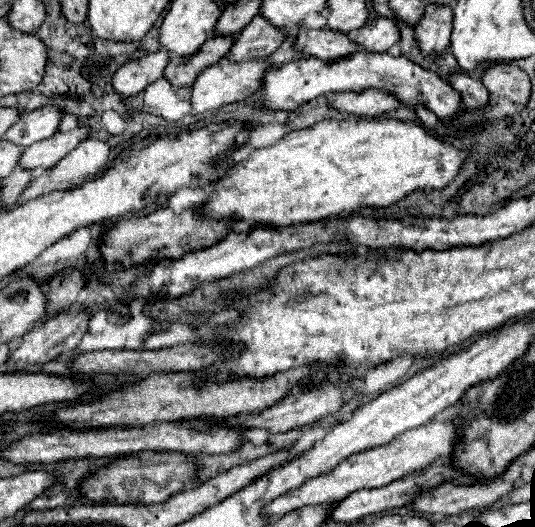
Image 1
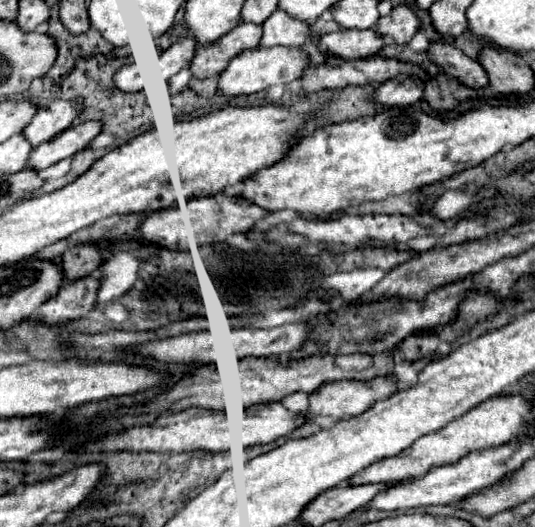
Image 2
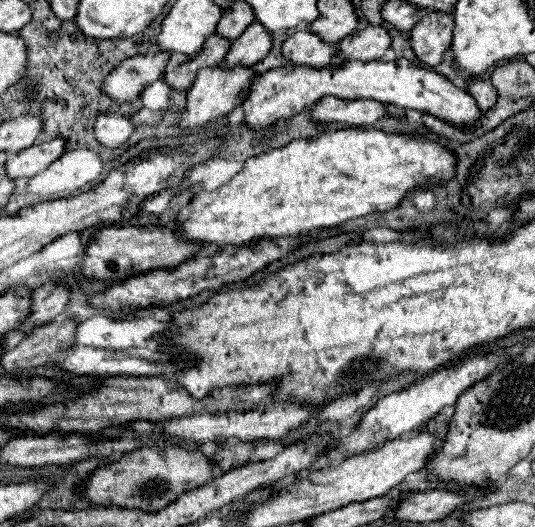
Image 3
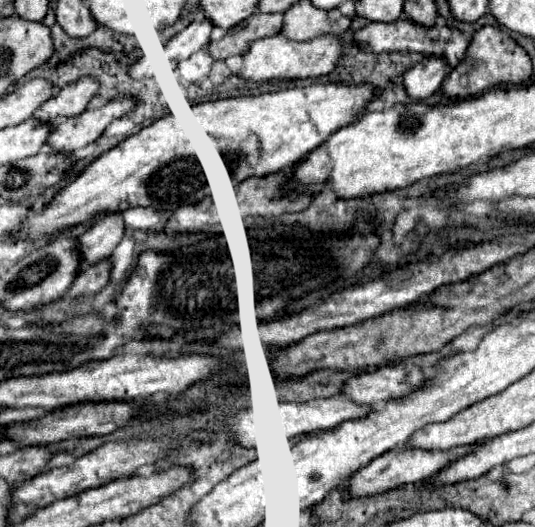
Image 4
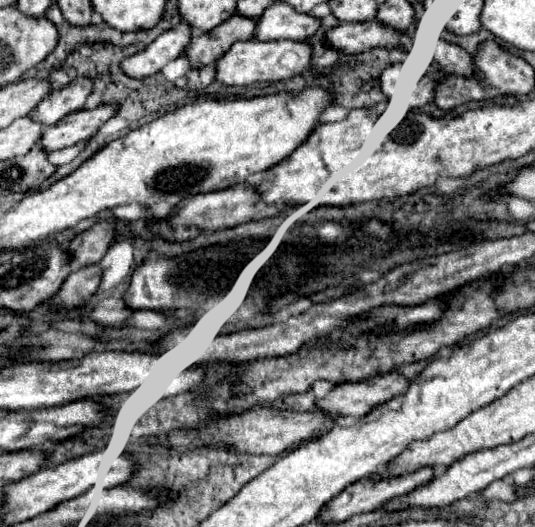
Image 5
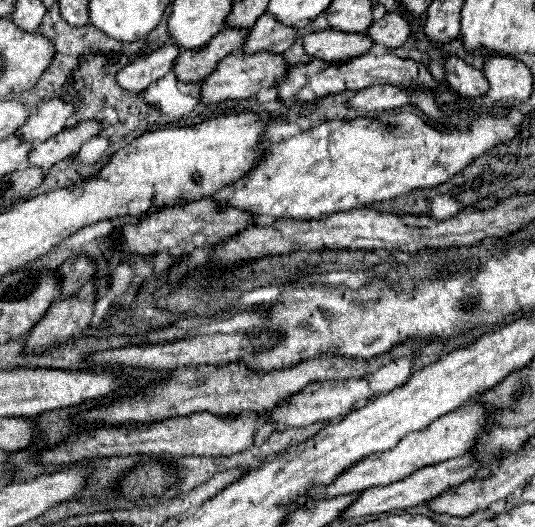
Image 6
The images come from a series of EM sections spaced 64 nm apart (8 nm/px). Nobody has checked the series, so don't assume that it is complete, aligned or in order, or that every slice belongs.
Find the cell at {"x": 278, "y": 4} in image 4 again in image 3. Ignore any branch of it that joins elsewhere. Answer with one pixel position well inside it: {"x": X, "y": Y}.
{"x": 233, "y": 22}

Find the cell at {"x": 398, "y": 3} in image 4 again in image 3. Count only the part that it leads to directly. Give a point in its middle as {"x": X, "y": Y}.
{"x": 337, "y": 17}

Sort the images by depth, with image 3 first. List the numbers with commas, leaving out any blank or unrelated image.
3, 1, 6, 2, 5, 4

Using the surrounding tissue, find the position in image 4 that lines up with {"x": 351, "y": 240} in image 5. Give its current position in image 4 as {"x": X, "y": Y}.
{"x": 356, "y": 237}

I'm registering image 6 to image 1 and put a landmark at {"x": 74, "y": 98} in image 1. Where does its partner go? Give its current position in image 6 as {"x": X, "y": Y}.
{"x": 72, "y": 99}

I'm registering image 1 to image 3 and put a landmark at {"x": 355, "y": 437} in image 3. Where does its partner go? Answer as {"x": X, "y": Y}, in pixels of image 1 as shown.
{"x": 358, "y": 430}

